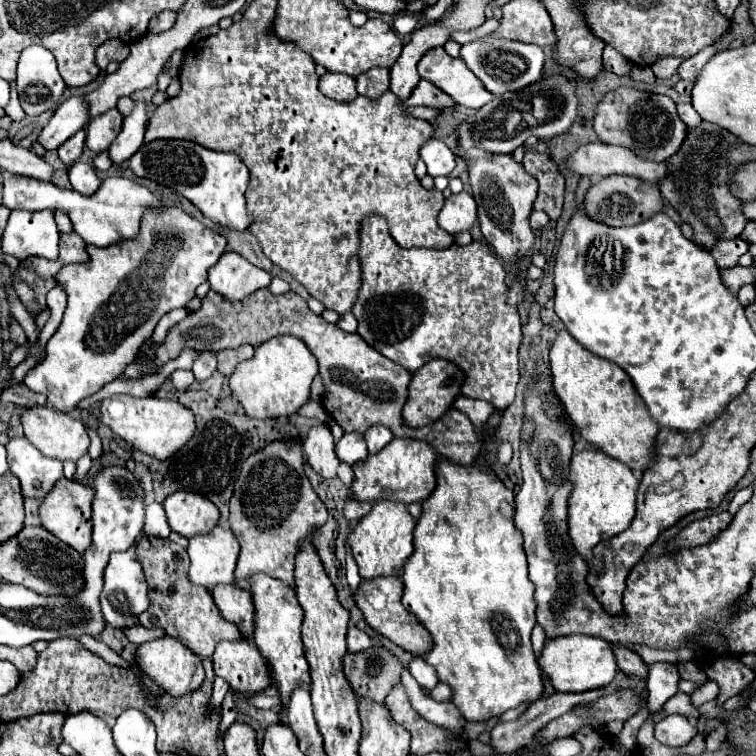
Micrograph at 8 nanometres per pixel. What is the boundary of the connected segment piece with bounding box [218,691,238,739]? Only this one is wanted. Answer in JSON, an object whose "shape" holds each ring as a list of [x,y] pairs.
{"shape":[[[228,691],[226,699],[224,699],[224,703],[222,703],[222,719],[220,719],[220,729],[218,729],[220,739],[224,737],[224,731],[234,723],[234,715],[238,713],[238,709],[236,709],[236,705],[234,705],[234,699],[236,699],[236,695]]]}

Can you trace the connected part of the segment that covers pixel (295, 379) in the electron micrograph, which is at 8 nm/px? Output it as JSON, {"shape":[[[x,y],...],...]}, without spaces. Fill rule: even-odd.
{"shape":[[[280,335],[256,347],[252,359],[238,363],[228,385],[248,417],[274,419],[294,415],[310,399],[310,383],[316,375],[318,363],[310,349],[292,335]]]}

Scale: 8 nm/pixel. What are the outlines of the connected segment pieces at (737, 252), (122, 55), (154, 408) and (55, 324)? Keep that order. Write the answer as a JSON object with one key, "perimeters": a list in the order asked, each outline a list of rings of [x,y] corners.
{"perimeters":[[[[728,239],[728,241],[720,241],[714,245],[714,249],[710,251],[710,255],[714,257],[718,267],[730,269],[734,265],[738,265],[738,257],[744,255],[748,251],[748,243],[738,239]]],[[[110,39],[98,49],[96,63],[104,71],[110,61],[124,61],[128,57],[128,51],[130,51],[130,47],[124,45],[120,39]]],[[[114,395],[100,403],[100,413],[102,413],[102,423],[108,425],[112,433],[120,435],[136,451],[152,455],[158,461],[166,461],[168,457],[176,455],[194,437],[196,431],[196,421],[190,409],[170,399],[158,399],[158,397],[138,399],[130,395]]],[[[56,285],[48,292],[46,304],[51,310],[51,316],[40,333],[39,341],[42,346],[46,346],[48,340],[57,331],[63,319],[67,297],[62,287]]]]}

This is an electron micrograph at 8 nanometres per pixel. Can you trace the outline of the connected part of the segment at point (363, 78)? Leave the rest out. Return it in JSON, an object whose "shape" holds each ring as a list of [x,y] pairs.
{"shape":[[[376,67],[376,69],[370,69],[368,73],[362,73],[356,83],[358,83],[358,93],[376,101],[378,97],[382,97],[384,91],[388,91],[388,85],[390,85],[390,69],[384,69],[384,67]]]}

